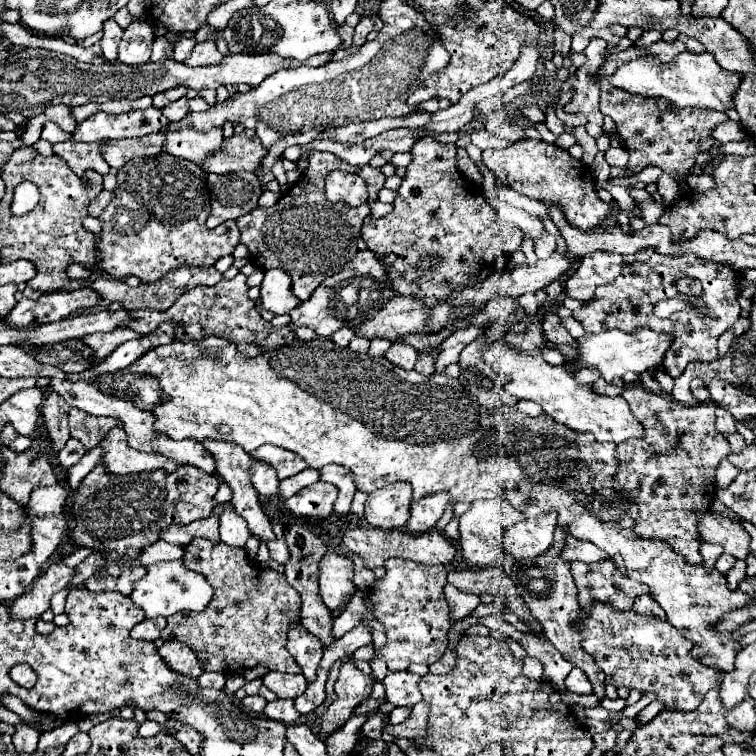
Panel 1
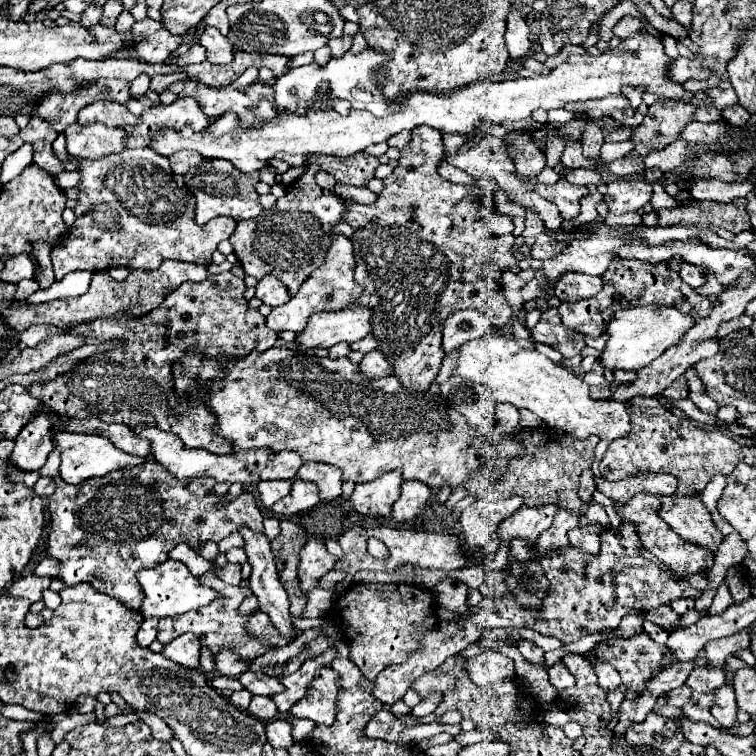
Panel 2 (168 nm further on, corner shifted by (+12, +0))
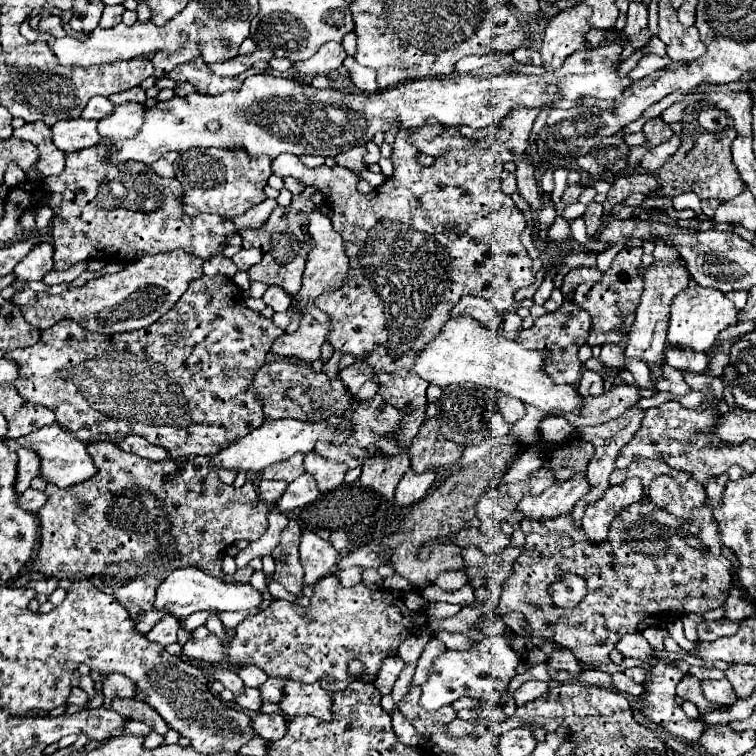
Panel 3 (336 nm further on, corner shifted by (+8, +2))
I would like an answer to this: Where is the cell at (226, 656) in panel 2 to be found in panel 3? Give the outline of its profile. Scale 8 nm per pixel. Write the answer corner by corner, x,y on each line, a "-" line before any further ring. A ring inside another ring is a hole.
328,575
328,577
320,579
320,581
314,585
314,595
310,597
310,607
298,607
298,605
294,605
294,603
290,603
290,601
274,599
274,601
270,603
270,607
264,609
262,613
258,613
258,615
248,615
248,617
238,625
234,639
230,641
230,645
228,645
228,649
226,649
224,663
226,663
228,667
232,667
232,669
240,669
240,667
244,667
244,665
258,665
258,667
264,669
264,673
270,675
270,677
288,677
288,679
296,679
296,681
304,681
304,683
320,681
320,683
324,685
324,689
328,689
330,693
336,693
336,691
342,691
342,689
352,681
352,677
350,677
348,671
346,671
350,659
360,659
360,661
364,663
364,667
366,667
366,673
376,675
376,673
380,671
382,661
384,661
390,653
396,653
398,647
402,645
402,641
406,641
406,639
408,639
412,633
416,633
418,629
420,629
420,625
414,623
414,611
410,611
410,609
404,605
402,595
396,595
396,593
384,591
384,589
368,589
368,587
362,585
362,583
360,583
360,585
354,585
354,587
340,587
336,575

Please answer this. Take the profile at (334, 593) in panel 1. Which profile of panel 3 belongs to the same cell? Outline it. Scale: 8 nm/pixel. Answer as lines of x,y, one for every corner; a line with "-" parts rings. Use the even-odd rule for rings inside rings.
312,531
302,533
302,541
298,549
300,549
300,561
304,567
306,585
314,585
322,577
330,575
334,571
334,565
338,563
336,549

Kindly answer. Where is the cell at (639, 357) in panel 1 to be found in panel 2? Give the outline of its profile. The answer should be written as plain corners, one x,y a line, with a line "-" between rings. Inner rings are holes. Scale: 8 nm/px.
648,305
648,307
630,307
624,311
618,311
614,321
608,325
608,343
606,351
598,359
608,369
628,369
638,371
640,367
646,367
650,361
660,357
668,347
682,341
686,331
694,327
696,315
694,313
682,313
676,307
668,305

